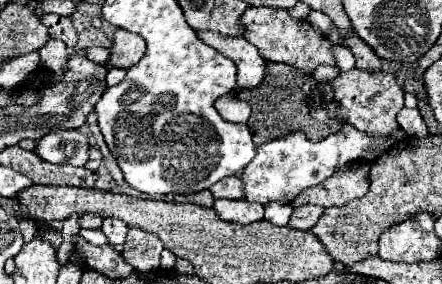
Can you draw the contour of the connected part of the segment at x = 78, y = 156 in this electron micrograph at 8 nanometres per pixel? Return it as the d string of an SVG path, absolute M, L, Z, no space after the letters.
M79 130L75 132L53 132L37 142L37 156L53 164L81 166L89 160L89 140Z

